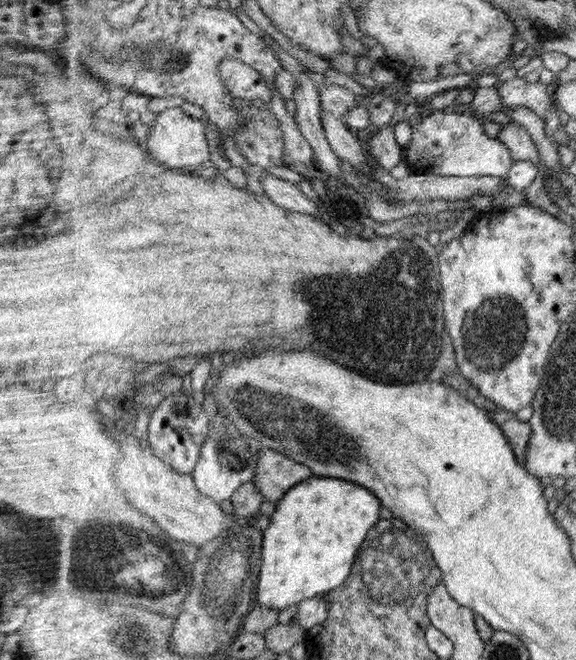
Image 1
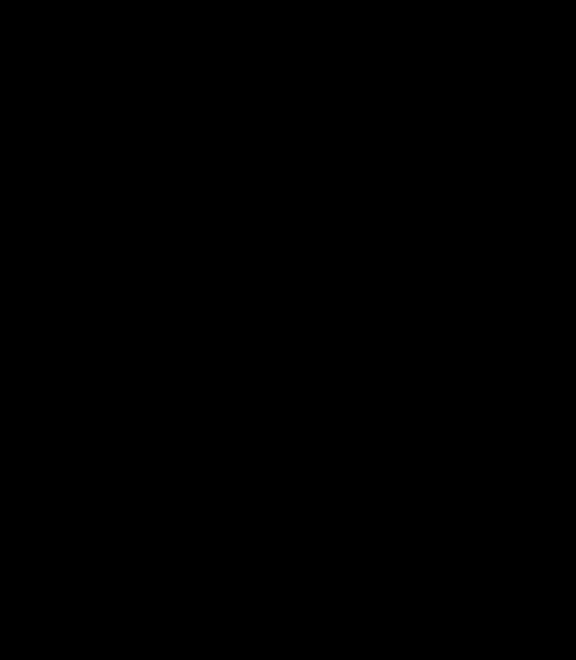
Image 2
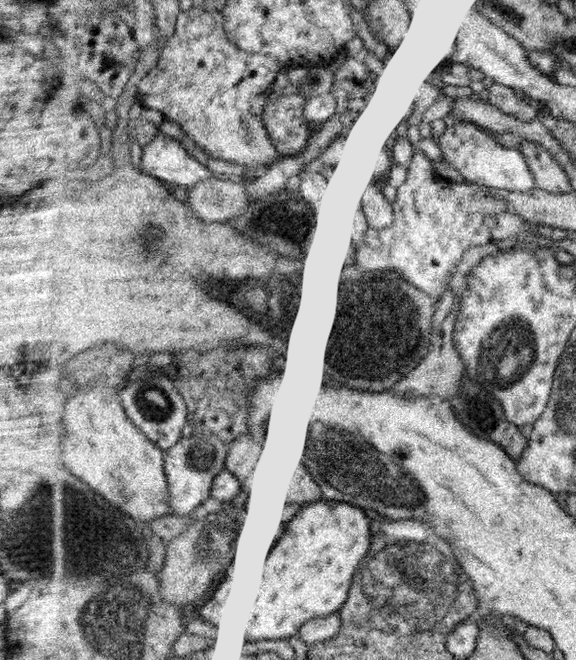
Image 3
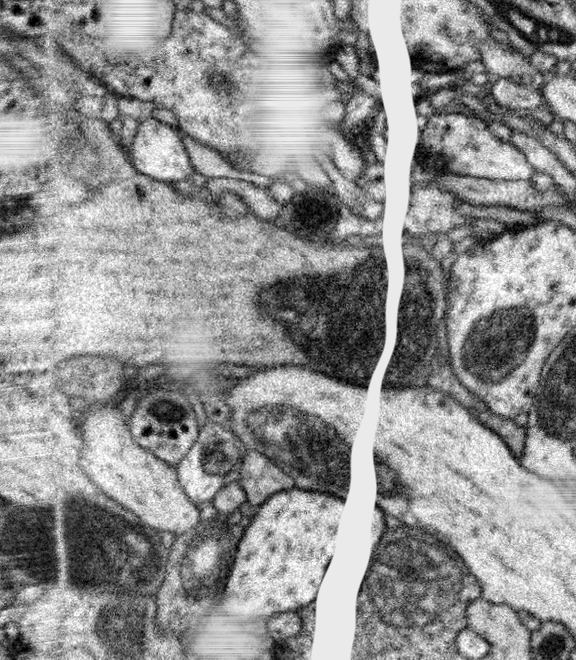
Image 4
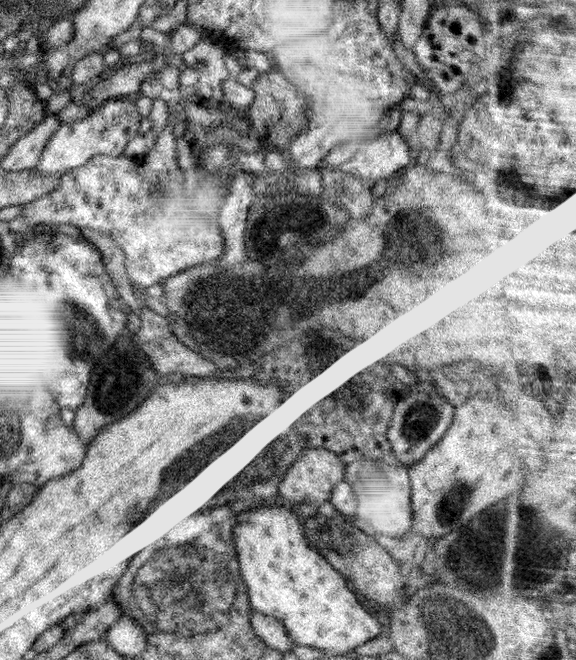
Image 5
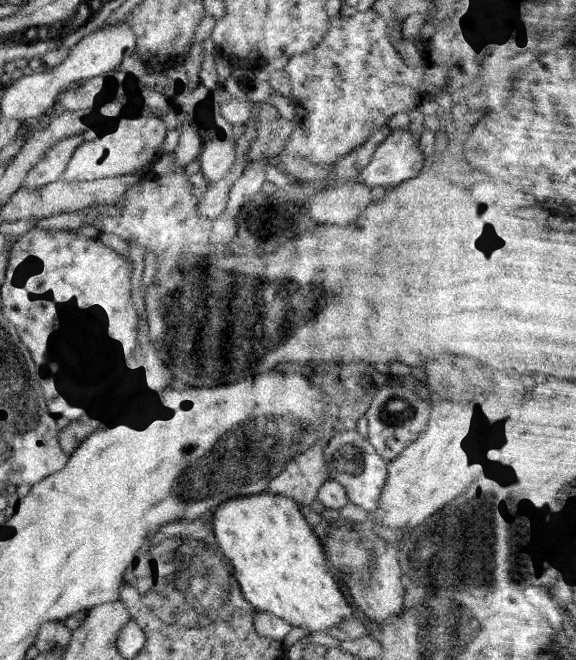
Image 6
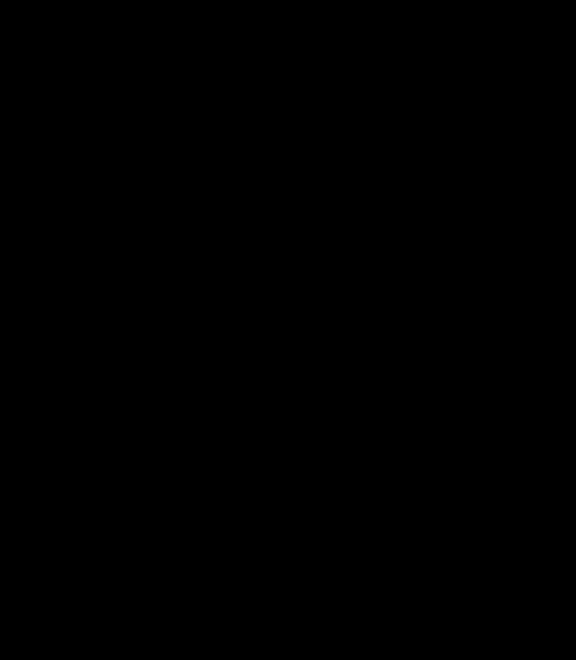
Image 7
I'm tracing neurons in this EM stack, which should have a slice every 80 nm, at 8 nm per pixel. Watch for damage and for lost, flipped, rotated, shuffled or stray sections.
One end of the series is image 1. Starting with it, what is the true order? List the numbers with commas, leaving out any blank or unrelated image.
1, 4, 6, 3, 5

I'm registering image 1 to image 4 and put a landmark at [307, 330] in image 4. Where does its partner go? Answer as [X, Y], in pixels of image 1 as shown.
[321, 323]

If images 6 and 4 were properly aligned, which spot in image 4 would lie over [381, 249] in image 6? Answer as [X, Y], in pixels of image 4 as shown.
[179, 248]

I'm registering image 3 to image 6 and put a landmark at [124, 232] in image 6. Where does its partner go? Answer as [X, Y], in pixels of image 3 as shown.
[466, 237]

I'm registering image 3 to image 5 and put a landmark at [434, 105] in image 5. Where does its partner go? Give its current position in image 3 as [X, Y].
[123, 116]

